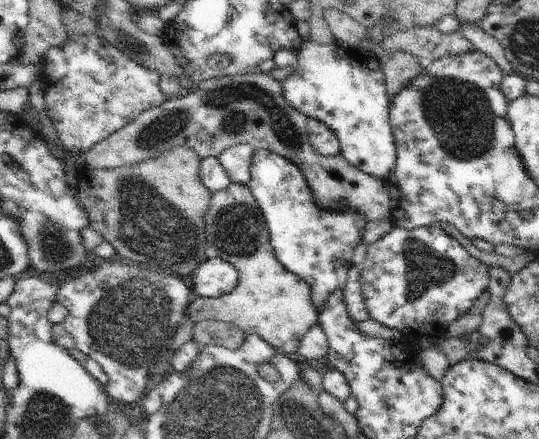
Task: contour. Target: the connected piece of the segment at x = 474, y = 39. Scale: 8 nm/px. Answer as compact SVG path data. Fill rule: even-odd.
M459 22L462 34L473 44L475 48L484 52L496 61L496 64L503 70L505 75L520 75L518 70L508 60L504 54L504 47L496 38L486 34L479 27L479 24L470 24L470 22Z

